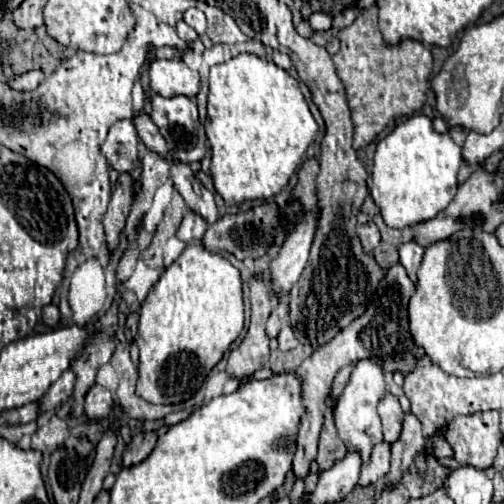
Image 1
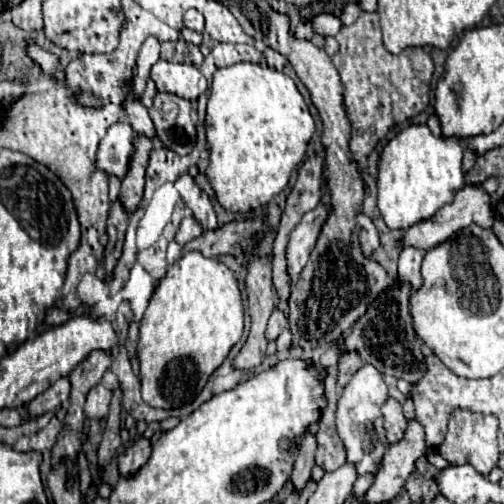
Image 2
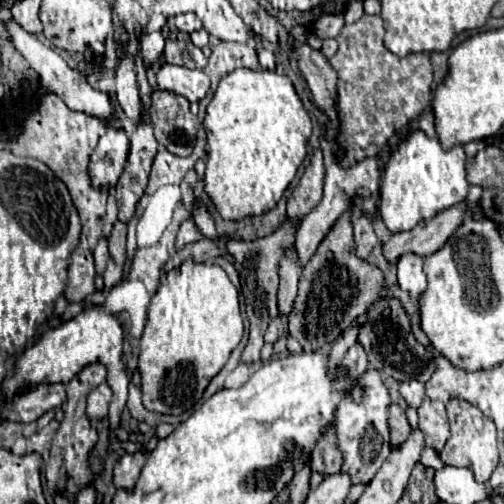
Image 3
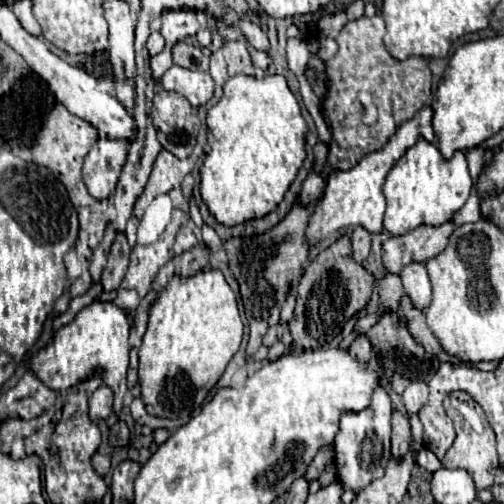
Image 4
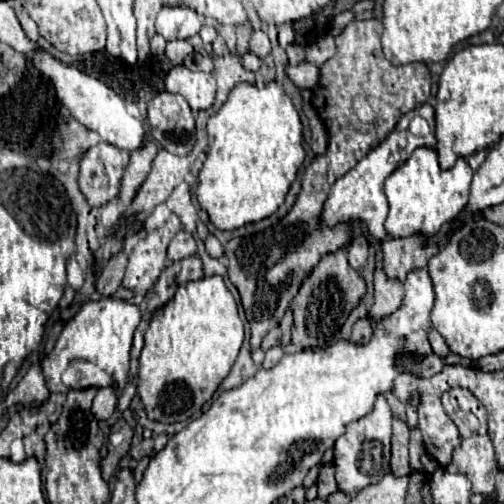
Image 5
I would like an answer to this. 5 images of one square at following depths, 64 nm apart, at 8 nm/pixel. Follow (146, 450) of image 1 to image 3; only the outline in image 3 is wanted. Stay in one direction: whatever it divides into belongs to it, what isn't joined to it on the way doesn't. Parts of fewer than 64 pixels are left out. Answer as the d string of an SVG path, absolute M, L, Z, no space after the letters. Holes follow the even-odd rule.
M126 454L118 460L118 464L114 466L114 486L116 488L124 488L128 492L132 492L136 480L138 480L138 474L142 470L146 462L146 454Z

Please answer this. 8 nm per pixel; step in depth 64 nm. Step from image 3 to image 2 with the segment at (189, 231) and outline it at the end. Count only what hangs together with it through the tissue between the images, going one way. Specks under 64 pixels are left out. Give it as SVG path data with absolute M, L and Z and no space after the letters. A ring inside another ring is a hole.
M188 216L188 218L184 218L182 224L180 224L180 230L178 230L178 234L176 234L176 242L178 242L180 246L184 246L186 242L198 238L202 232L204 232L202 226L200 226L192 216Z

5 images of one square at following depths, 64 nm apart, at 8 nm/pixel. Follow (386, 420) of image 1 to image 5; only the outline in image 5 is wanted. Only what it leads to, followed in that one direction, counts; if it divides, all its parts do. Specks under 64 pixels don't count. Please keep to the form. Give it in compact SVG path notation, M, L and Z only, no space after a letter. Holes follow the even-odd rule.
M394 418L392 422L394 434L392 434L392 474L394 476L410 476L412 468L410 468L410 458L408 458L408 438L410 438L410 430L406 426L404 420Z

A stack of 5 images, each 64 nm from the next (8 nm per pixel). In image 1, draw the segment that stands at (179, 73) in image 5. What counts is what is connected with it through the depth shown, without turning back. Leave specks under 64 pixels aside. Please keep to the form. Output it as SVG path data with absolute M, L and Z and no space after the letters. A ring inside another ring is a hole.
M154 60L150 64L150 90L160 96L194 98L202 88L200 74L190 70L182 60Z

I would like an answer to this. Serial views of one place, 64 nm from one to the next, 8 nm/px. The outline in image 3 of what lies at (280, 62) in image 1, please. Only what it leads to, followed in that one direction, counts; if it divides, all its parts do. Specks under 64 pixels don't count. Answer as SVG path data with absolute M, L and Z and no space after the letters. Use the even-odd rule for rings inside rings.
M262 49L257 53L259 65L263 69L274 70L277 66L277 57L270 49Z

